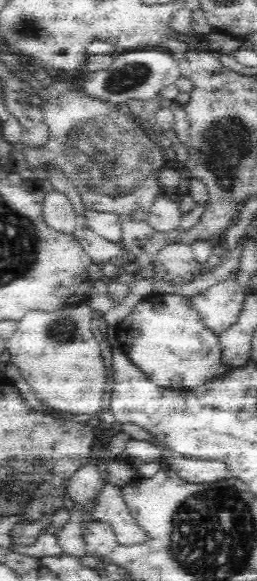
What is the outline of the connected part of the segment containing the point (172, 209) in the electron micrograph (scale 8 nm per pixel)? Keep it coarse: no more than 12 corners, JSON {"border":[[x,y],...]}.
{"border":[[159,195],[144,220],[154,233],[176,231],[179,203]]}

